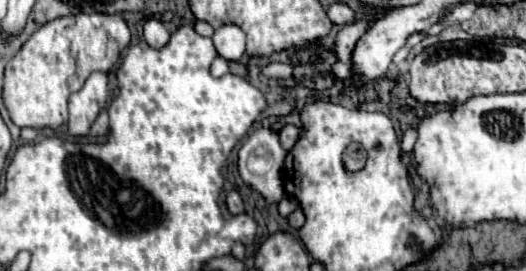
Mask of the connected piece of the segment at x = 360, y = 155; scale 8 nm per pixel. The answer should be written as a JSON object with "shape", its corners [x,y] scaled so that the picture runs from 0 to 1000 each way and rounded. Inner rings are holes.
{"shape":[[[667,528],[656,565],[652,565],[652,594],[656,594],[656,616],[663,631],[683,631],[694,616],[694,594],[698,594],[698,557],[683,535],[683,528]]]}

